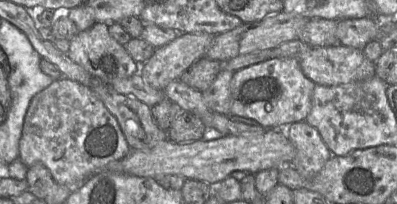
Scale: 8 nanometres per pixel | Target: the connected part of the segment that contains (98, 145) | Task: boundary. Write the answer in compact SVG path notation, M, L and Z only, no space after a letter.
M62 76L32 98L24 118L18 159L26 167L42 163L57 184L75 186L131 150L118 120L92 89Z

